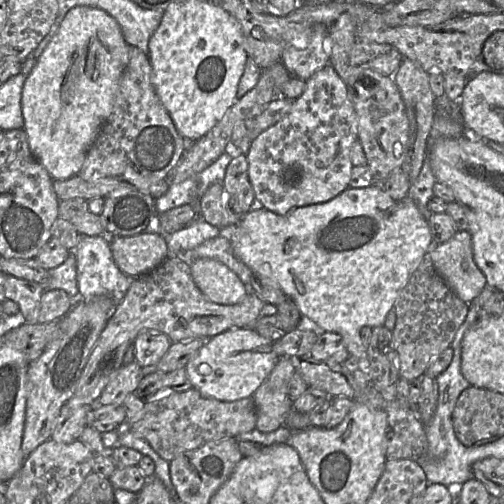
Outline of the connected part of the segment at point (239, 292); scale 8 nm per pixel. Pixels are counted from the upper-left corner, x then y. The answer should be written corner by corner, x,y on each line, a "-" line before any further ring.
200,258
190,265
196,286
212,302
233,305
248,293
243,282
225,264
210,258

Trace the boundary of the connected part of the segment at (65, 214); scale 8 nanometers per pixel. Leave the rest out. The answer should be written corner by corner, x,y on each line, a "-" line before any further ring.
83,198
59,200
58,217
69,221
79,234
99,236
102,233
101,216
92,213

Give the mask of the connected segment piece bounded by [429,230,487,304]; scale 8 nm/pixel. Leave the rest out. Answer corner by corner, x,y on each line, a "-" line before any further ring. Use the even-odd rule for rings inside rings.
467,230
457,231
444,243
431,243
429,254
437,273
465,303
472,302
486,286
486,277
474,261

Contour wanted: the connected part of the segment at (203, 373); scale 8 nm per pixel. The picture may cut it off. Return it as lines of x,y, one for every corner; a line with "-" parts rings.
245,327
233,328
206,340
185,368
192,387
196,388
202,396
230,402
253,397
278,361
279,357
274,351
274,342
261,336
254,328

